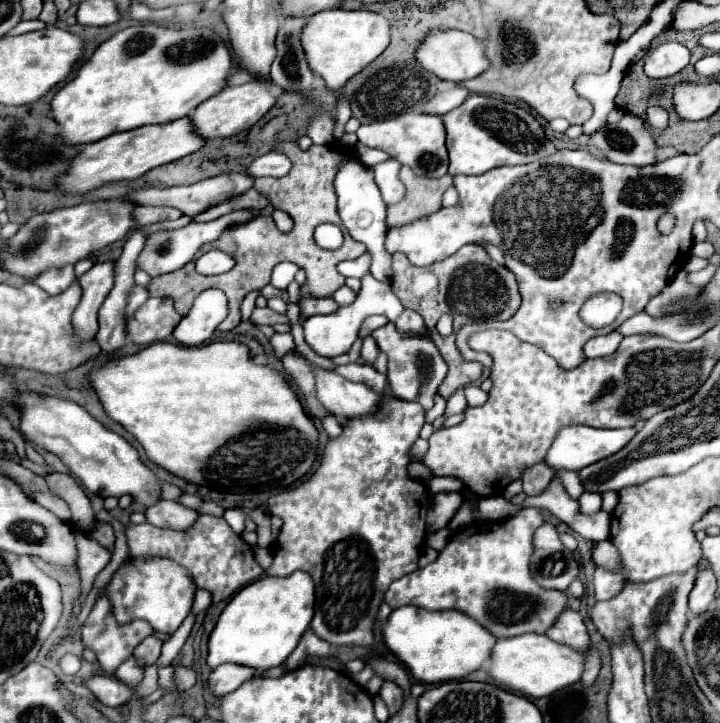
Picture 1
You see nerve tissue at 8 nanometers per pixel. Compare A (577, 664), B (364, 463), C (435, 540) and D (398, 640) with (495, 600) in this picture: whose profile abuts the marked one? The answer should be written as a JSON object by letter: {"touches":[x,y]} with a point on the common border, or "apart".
{"A":{"touches":[522,634]},"B":{"touches":[396,579]},"C":{"touches":[446,543]},"D":{"touches":[451,609]}}

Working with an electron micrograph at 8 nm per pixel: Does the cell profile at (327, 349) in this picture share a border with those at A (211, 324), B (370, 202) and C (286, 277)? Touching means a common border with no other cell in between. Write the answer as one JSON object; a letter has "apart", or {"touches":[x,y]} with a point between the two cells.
{"A":"apart","B":{"touches":[378,280]},"C":"apart"}

